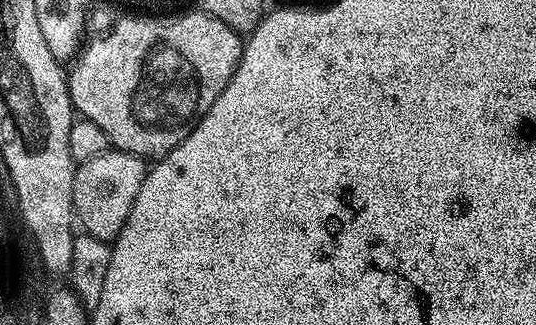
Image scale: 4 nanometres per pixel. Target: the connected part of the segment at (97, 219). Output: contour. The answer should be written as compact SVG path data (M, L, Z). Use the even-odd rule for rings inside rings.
M113 148L81 163L74 171L74 212L81 229L100 240L113 243L120 228L124 228L124 220L128 220L128 212L132 212L132 204L136 204L136 192L140 192L140 184L147 169L147 163L135 154L125 154L122 150Z

